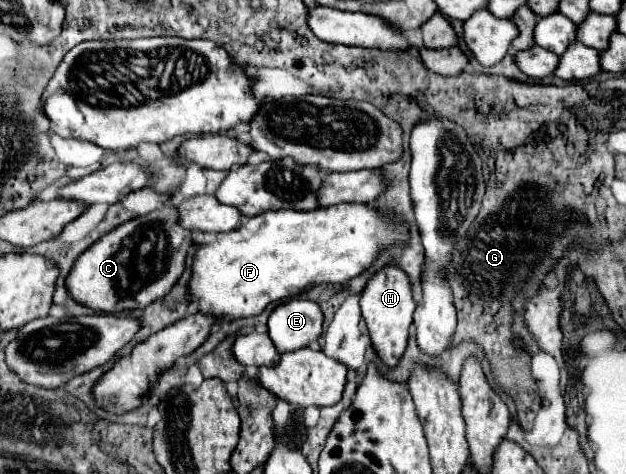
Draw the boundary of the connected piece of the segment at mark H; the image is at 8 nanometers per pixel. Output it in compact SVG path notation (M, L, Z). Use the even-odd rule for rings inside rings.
M385 265L381 271L377 271L365 285L363 297L361 297L361 315L367 321L371 343L377 351L377 355L389 365L395 367L405 351L407 337L409 337L409 325L413 321L415 301L411 293L411 279L399 265Z

